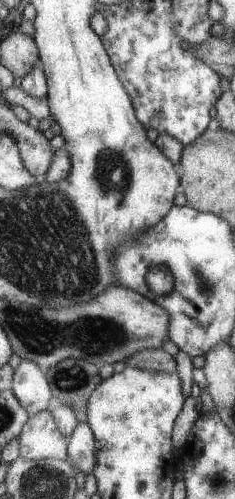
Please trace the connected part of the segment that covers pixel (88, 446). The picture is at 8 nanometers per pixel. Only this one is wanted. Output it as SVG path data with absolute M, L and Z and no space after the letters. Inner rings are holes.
M83 422L78 425L69 442L68 457L72 462L84 474L94 473L97 463L95 438L88 422Z

